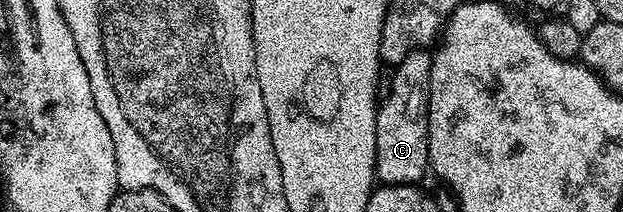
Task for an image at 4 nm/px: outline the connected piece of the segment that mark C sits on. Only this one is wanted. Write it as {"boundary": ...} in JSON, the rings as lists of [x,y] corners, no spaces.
{"boundary":[[[424,48],[413,50],[394,67],[388,94],[379,103],[376,120],[377,164],[375,175],[383,185],[415,185],[427,173],[427,112],[433,55]]]}

